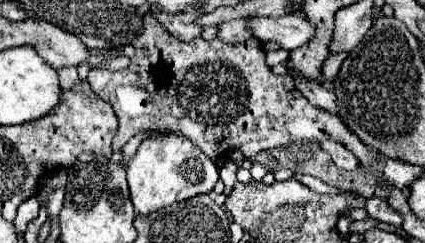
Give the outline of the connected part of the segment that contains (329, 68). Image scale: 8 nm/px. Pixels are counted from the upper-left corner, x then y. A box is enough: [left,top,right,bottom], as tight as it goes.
[320,54,346,82]

